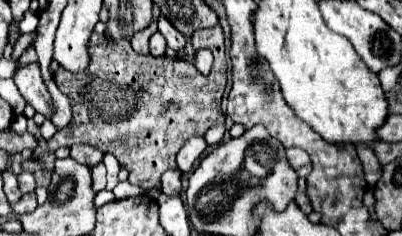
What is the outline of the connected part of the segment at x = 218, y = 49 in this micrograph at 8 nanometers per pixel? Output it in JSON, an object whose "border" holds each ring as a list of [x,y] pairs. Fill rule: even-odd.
{"border":[[[217,24],[217,28],[196,30],[192,44],[197,50],[211,50],[215,56],[209,76],[201,76],[193,64],[179,58],[137,54],[129,46],[129,40],[107,48],[103,34],[93,36],[89,40],[91,60],[83,72],[71,74],[65,68],[57,68],[53,72],[57,88],[71,98],[73,118],[67,128],[47,140],[49,150],[87,142],[103,154],[113,154],[129,172],[131,184],[145,190],[157,186],[165,170],[177,168],[175,154],[191,136],[203,136],[213,124],[225,122],[221,98],[227,84],[227,62],[221,26]],[[79,116],[91,116],[85,120],[89,128],[79,128],[83,126],[83,122],[79,124]]]}

